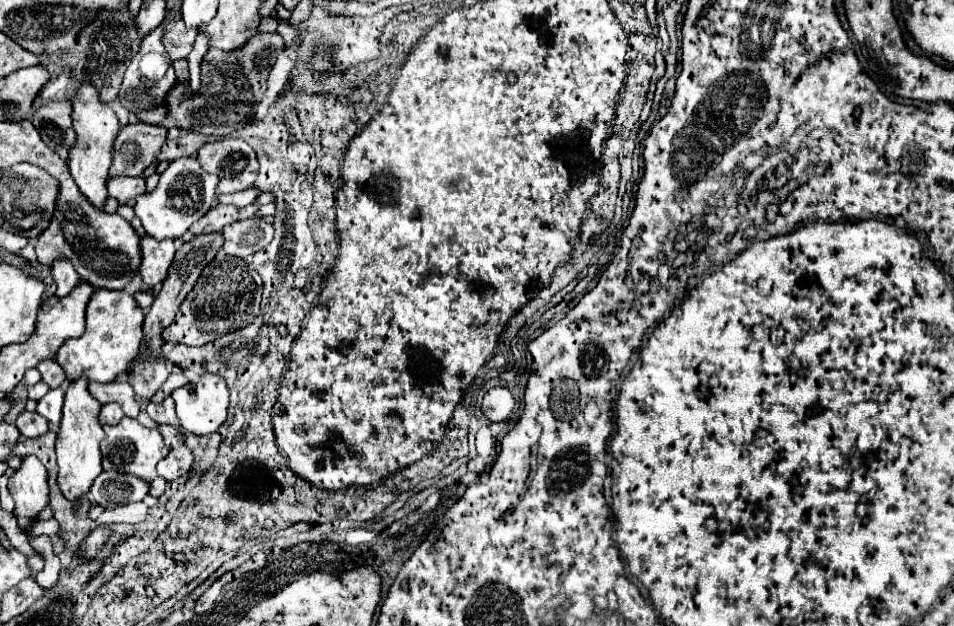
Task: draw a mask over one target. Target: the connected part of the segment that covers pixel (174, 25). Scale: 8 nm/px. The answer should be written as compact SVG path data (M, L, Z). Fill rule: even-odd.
M168 19L162 35L162 45L170 59L186 59L194 47L198 31L194 27L186 27L184 19Z

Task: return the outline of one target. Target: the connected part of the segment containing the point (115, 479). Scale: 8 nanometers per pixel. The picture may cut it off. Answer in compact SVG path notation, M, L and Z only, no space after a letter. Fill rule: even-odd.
M104 471L96 477L90 497L104 509L116 509L132 501L142 501L148 495L148 483L118 471Z

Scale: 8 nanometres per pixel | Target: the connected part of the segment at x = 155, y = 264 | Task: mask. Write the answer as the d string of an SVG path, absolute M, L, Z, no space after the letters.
M150 235L142 237L142 251L144 251L144 263L140 265L140 275L144 285L152 289L160 289L162 281L168 277L168 269L174 259L174 241L164 239L156 243Z

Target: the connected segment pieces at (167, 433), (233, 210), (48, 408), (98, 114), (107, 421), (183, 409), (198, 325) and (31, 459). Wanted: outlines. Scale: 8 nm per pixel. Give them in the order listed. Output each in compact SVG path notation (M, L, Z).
M160 425L158 431L164 435L166 445L170 449L170 455L158 463L158 475L162 475L166 481L176 481L180 477L186 477L194 463L192 451L180 441L178 431L174 427Z
M218 203L216 207L212 207L212 211L208 211L208 215L204 215L204 219L198 219L192 225L192 233L200 235L200 233L220 233L224 225L238 221L240 209L236 205L222 205Z
M50 389L38 401L38 413L42 417L46 417L52 425L58 425L60 417L62 417L62 401L64 401L64 391L62 389Z
M82 85L72 107L74 107L72 125L74 125L74 131L78 133L78 141L70 151L70 161L68 161L70 173L80 193L88 199L88 203L102 211L108 199L106 179L108 179L108 167L112 163L112 143L118 133L118 119L116 119L116 113L108 107L108 103L102 103L98 99L98 91L92 85Z
M108 403L102 407L98 421L100 421L100 425L118 425L122 417L124 417L122 407L118 403Z
M208 373L194 385L174 389L172 399L182 429L192 435L212 435L226 421L228 387L218 375Z
M218 253L212 263L208 263L196 281L188 299L184 299L176 319L164 329L164 341L176 341L186 345L206 345L216 341L222 335L238 331L250 325L260 315L260 277L256 271L250 271L244 259Z
M34 455L24 457L22 467L14 473L14 477L10 477L8 489L16 503L14 517L18 519L18 525L22 529L30 527L48 505L50 491L46 467Z

